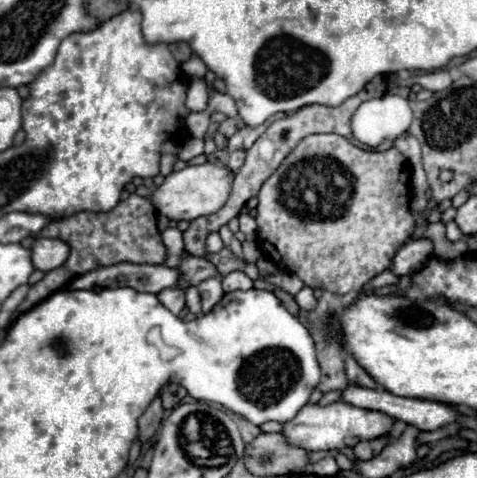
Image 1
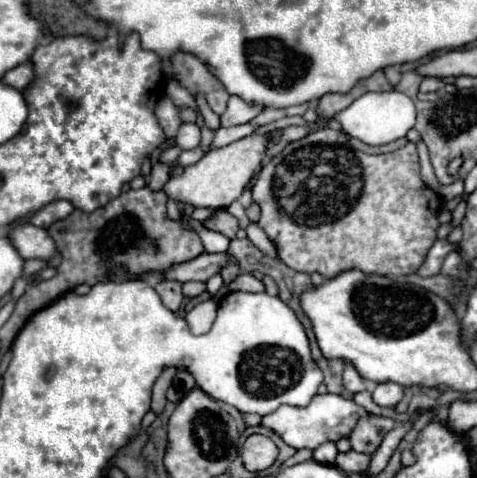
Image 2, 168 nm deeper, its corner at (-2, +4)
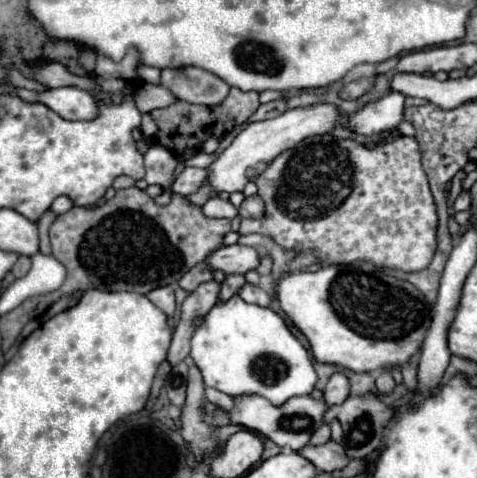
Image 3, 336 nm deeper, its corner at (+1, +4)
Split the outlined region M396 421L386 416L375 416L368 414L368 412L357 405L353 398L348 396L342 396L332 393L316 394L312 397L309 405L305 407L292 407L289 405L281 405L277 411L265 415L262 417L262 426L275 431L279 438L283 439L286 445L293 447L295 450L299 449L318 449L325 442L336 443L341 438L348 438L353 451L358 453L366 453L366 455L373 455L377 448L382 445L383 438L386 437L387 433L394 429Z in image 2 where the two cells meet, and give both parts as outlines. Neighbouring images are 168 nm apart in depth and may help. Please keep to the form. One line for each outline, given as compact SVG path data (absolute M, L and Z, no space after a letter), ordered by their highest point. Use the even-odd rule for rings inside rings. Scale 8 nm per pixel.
M332 393L316 394L309 405L305 407L292 407L281 405L277 411L262 417L262 426L275 431L286 445L299 449L318 449L325 442L336 443L341 438L348 438L351 430L368 412L357 405L353 398Z
M368 414L357 422L351 430L348 441L353 451L373 455L377 448L382 445L383 438L394 429L396 421L386 416Z

